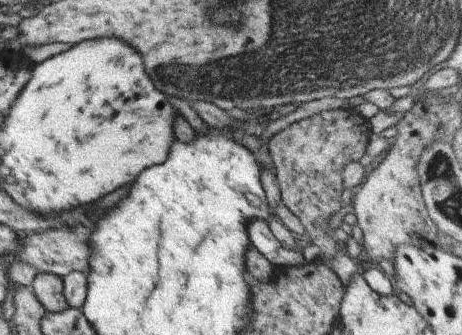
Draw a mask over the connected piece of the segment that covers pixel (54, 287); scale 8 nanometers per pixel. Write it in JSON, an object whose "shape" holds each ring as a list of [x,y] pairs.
{"shape":[[[40,272],[34,277],[30,289],[48,313],[62,313],[62,311],[70,309],[70,305],[63,295],[62,278],[60,276]]]}

